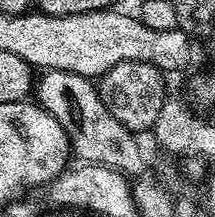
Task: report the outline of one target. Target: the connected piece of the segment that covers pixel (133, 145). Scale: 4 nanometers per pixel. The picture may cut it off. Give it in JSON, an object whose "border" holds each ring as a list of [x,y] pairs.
{"border":[[[46,70],[42,75],[45,76],[42,79],[40,76],[35,83],[36,102],[63,127],[72,154],[82,164],[98,163],[121,171],[127,177],[144,173],[145,155],[137,144],[138,136],[115,119],[90,80],[66,71]]]}

